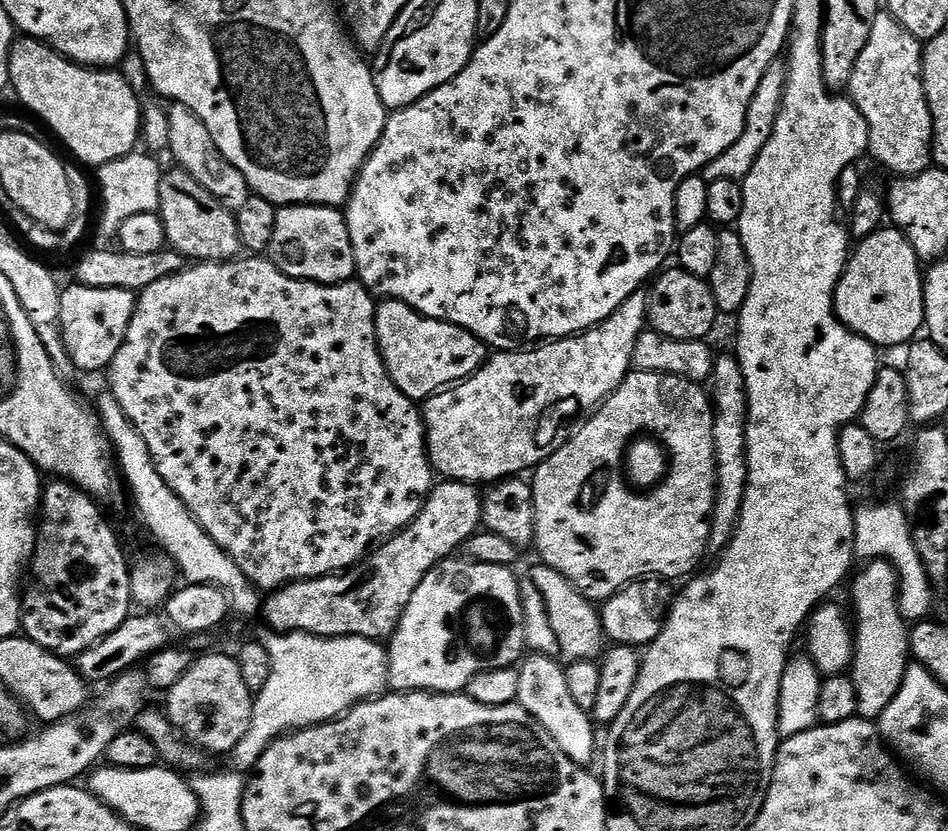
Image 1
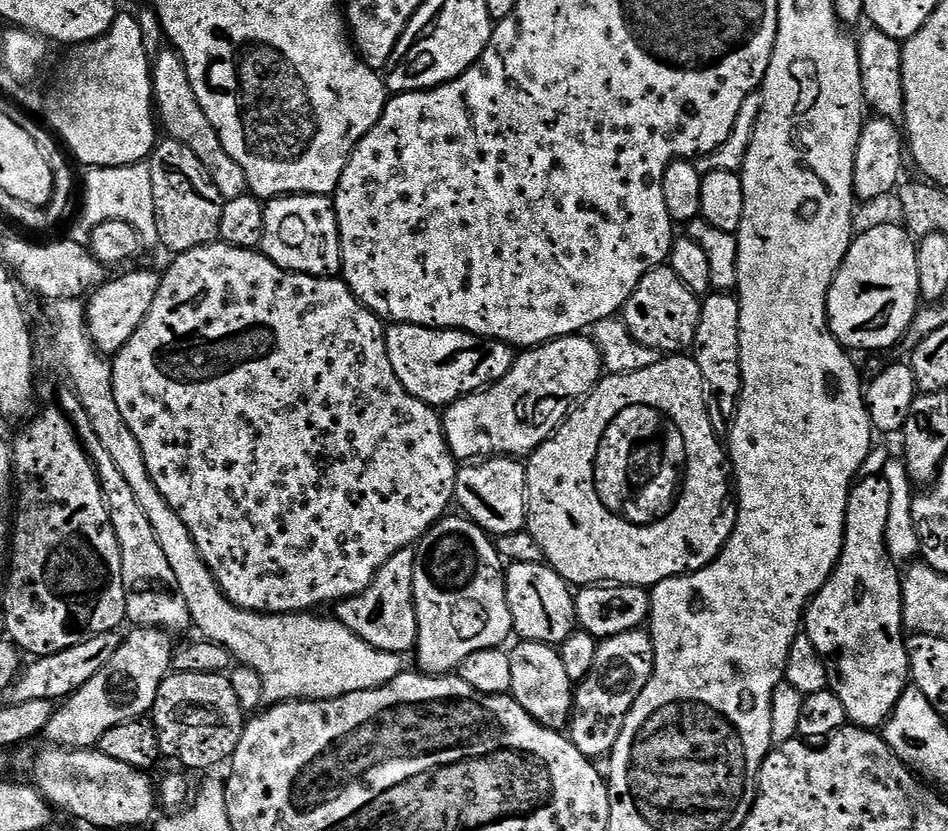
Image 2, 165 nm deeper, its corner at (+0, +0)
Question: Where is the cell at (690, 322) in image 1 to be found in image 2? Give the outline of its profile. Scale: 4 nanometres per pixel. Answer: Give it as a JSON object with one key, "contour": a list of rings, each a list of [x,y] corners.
{"contour":[[[661,266],[650,270],[638,282],[634,294],[624,304],[622,309],[622,319],[624,325],[630,330],[630,334],[644,346],[650,346],[655,352],[661,354],[684,354],[695,345],[698,334],[698,322],[700,321],[701,297],[674,274],[674,270],[667,266]]]}

